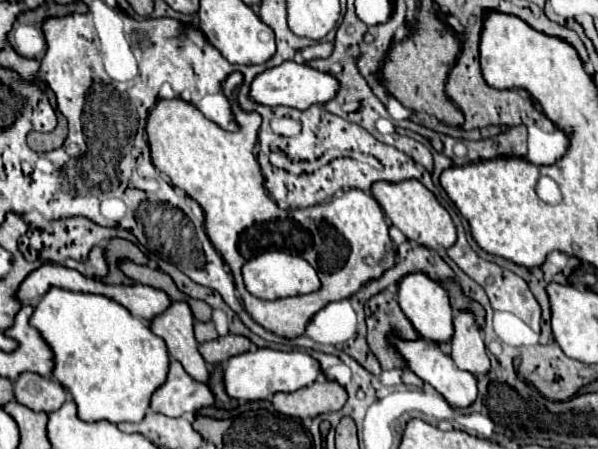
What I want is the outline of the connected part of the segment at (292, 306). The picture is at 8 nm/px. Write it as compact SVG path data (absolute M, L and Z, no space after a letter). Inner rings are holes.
M159 100L147 120L151 158L155 168L169 176L173 186L183 188L205 210L207 236L229 264L237 292L249 316L277 336L297 338L305 332L307 322L317 310L331 302L353 296L363 284L393 268L395 246L393 260L385 260L385 246L393 244L385 214L371 194L357 188L345 190L329 202L303 210L279 208L267 194L265 176L253 154L261 116L239 110L237 124L239 132L225 132L185 100ZM279 220L295 224L271 224ZM265 250L289 252L313 264L323 284L321 290L303 298L285 300L259 300L249 294L241 278L241 266ZM369 256L375 260L375 264L365 264L365 258Z

